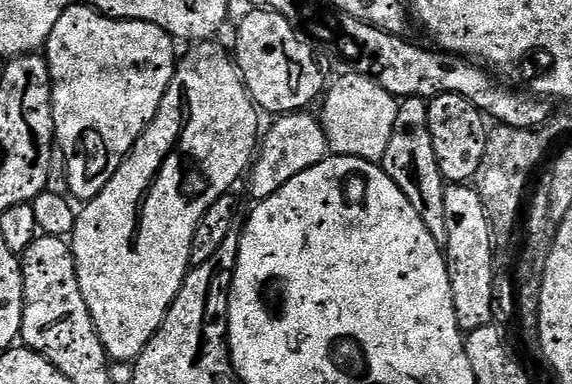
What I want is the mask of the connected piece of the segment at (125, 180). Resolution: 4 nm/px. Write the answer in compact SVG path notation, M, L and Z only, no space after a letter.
M209 40L201 42L191 47L192 51L188 55L181 57L176 64L176 71L170 80L170 88L154 116L154 120L144 129L142 136L132 146L132 151L122 160L118 172L110 176L110 184L98 192L98 196L87 199L83 203L82 209L76 215L76 226L70 235L70 245L72 255L76 261L76 271L78 272L78 284L82 288L82 296L90 308L90 316L96 325L98 336L104 345L104 351L108 353L109 359L120 362L131 363L139 358L140 353L146 348L149 340L156 335L158 328L163 324L166 312L170 304L178 296L178 292L184 283L184 277L192 266L192 245L194 244L194 232L206 216L208 209L220 199L223 194L229 193L233 189L232 185L245 177L246 171L254 161L254 155L258 150L258 143L262 138L262 126L260 130L261 111L258 109L252 97L248 94L248 89L244 87L244 80L240 77L240 71L231 53L228 54L219 46L219 41Z

